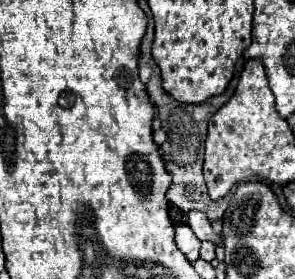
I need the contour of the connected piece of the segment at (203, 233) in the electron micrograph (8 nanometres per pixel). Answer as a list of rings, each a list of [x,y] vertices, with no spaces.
[[[188,212],[188,224],[200,240],[208,240],[212,244],[222,244],[224,242],[224,234],[216,234],[212,230],[208,218],[202,212]]]

